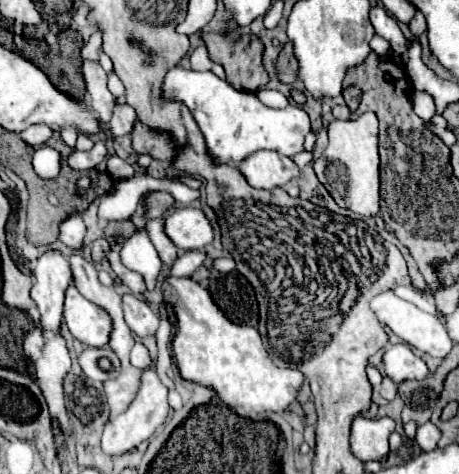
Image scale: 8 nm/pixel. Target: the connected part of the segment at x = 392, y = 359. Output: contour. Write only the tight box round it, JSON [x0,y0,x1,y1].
[384,343,430,383]

